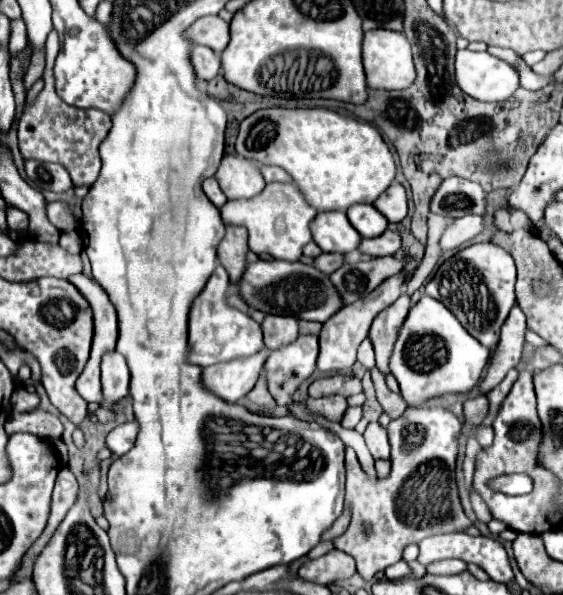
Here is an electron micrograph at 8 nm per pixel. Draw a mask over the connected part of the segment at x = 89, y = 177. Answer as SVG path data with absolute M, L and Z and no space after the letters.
M52 30L46 40L46 65L44 69L44 90L38 94L36 102L24 110L18 122L18 142L20 152L24 158L44 160L44 162L58 162L62 164L74 182L74 186L92 186L100 174L100 156L98 146L106 138L110 130L110 116L92 108L80 110L68 106L56 94L53 76L55 59L60 51L60 39L56 30Z

